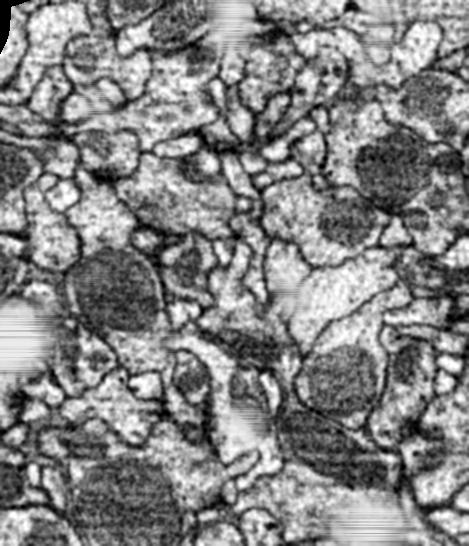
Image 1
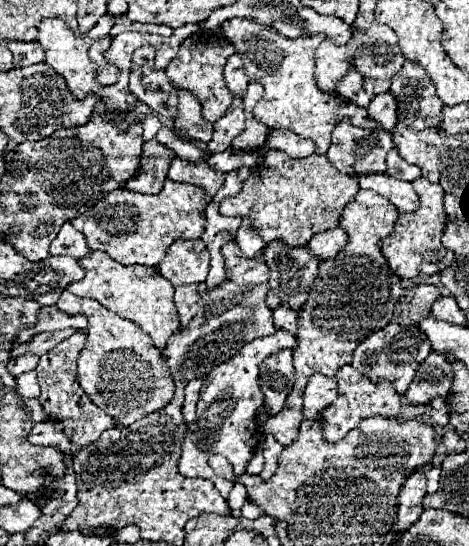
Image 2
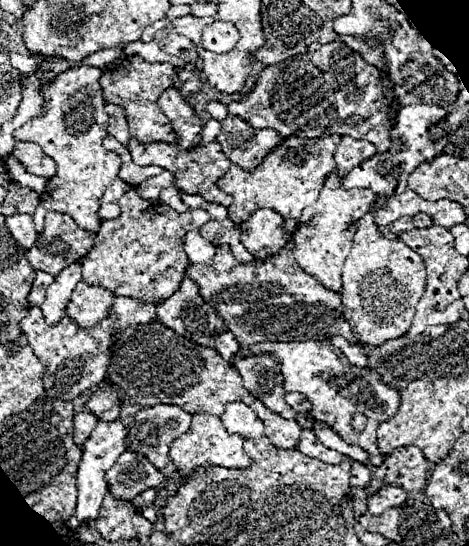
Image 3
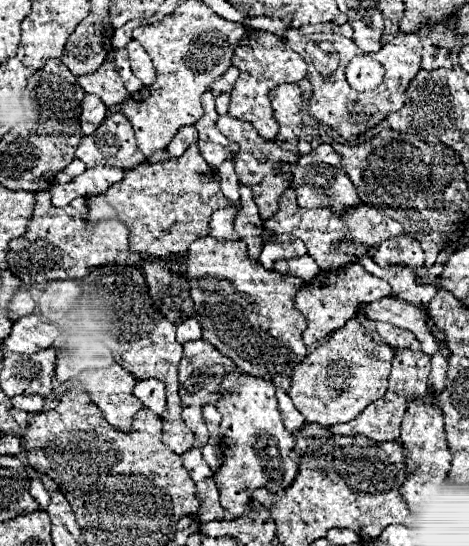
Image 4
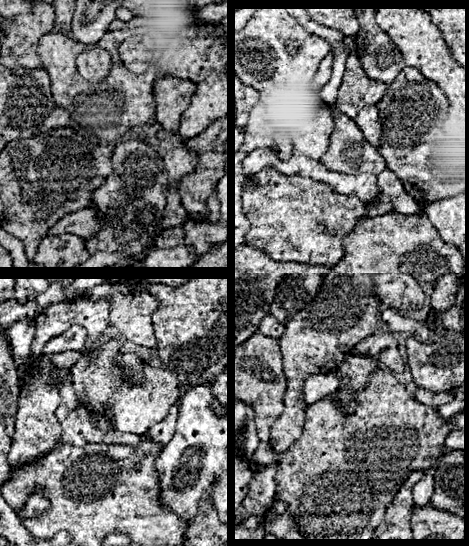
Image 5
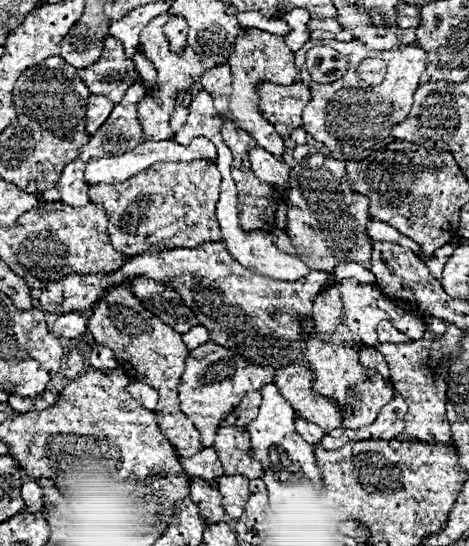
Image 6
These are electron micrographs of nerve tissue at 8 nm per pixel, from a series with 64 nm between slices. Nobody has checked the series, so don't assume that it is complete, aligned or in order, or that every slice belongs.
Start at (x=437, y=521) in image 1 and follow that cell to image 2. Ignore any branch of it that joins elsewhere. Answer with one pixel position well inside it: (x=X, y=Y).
(x=16, y=518)

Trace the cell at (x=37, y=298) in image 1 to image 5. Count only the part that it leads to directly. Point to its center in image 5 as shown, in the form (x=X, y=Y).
(x=400, y=291)

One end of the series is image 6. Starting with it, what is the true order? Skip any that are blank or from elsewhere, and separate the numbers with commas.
6, 5, 4, 3, 2, 1

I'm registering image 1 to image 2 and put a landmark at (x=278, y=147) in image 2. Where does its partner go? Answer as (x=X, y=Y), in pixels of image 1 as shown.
(x=191, y=148)

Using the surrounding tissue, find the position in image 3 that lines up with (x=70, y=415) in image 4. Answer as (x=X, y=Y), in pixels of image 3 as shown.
(x=186, y=484)

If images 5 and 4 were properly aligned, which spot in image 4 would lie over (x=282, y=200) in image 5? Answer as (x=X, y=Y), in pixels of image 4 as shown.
(x=181, y=191)

